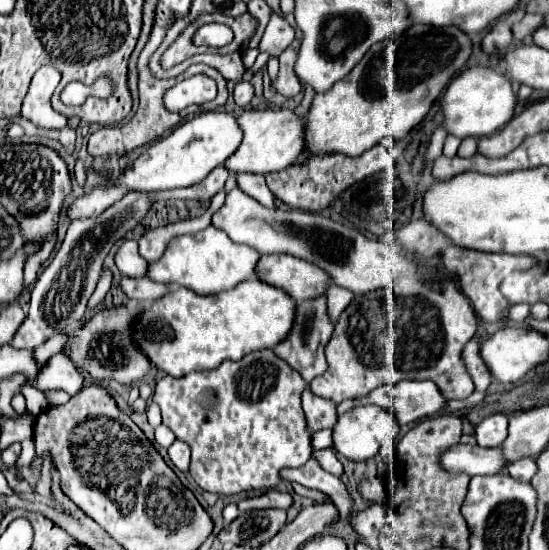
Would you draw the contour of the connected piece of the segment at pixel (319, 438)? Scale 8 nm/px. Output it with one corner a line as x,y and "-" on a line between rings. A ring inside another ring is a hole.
322,429
312,433
312,451
320,451
331,447
332,442
332,429

